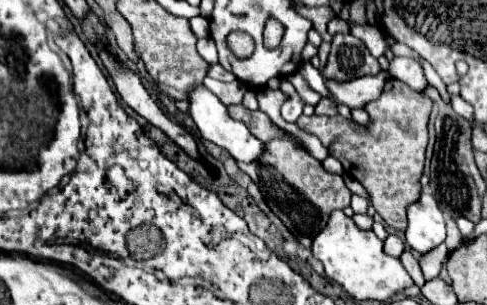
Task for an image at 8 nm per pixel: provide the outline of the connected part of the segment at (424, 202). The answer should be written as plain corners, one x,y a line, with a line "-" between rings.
421,192
419,200
407,206
405,242
419,254
429,252
445,240
445,218
431,194

